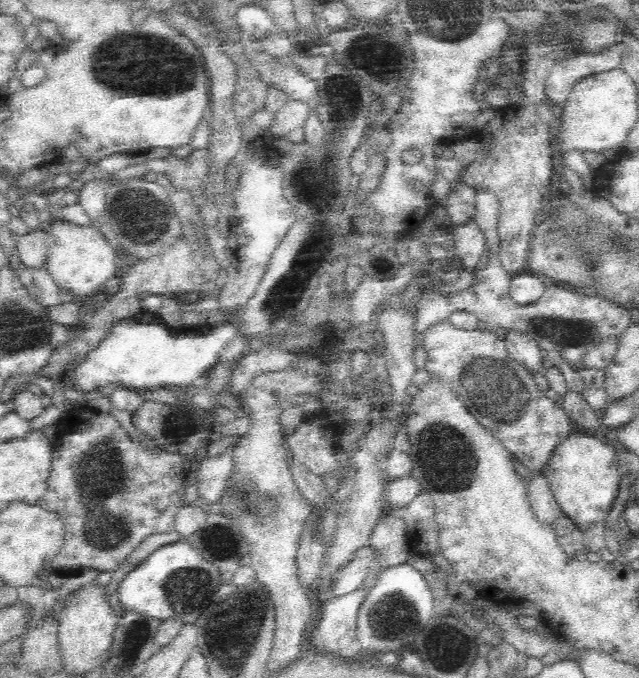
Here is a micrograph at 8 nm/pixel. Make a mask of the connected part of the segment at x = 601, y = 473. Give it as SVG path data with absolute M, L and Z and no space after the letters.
M574 430L558 444L550 462L541 472L561 512L571 518L576 526L584 527L592 526L608 516L623 474L614 444L604 443L594 436Z

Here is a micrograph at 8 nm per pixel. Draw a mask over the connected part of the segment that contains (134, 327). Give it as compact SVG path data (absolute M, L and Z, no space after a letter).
M134 318L114 324L98 346L85 355L82 363L72 368L73 383L85 393L105 384L120 384L130 390L150 390L164 386L185 388L204 376L217 362L220 351L238 337L229 321L212 328L204 335L181 334L165 324L148 324Z

